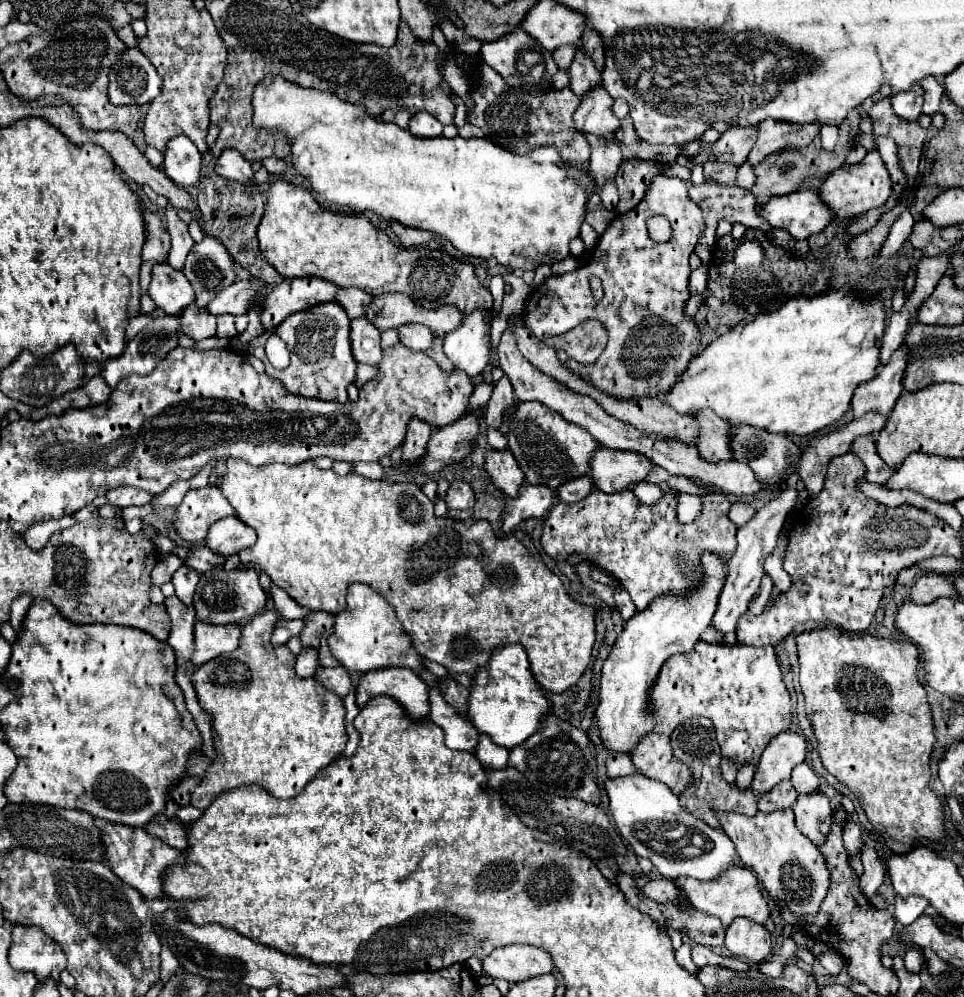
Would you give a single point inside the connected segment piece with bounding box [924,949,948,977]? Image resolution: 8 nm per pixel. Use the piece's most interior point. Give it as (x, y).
(935, 964)

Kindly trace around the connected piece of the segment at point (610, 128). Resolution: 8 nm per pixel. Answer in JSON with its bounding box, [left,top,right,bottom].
[574,85,620,137]

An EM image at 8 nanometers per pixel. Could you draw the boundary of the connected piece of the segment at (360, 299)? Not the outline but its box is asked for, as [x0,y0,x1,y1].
[334,287,372,319]

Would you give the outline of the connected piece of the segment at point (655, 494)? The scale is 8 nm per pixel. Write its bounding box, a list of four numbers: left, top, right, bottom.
[630,481,662,503]

